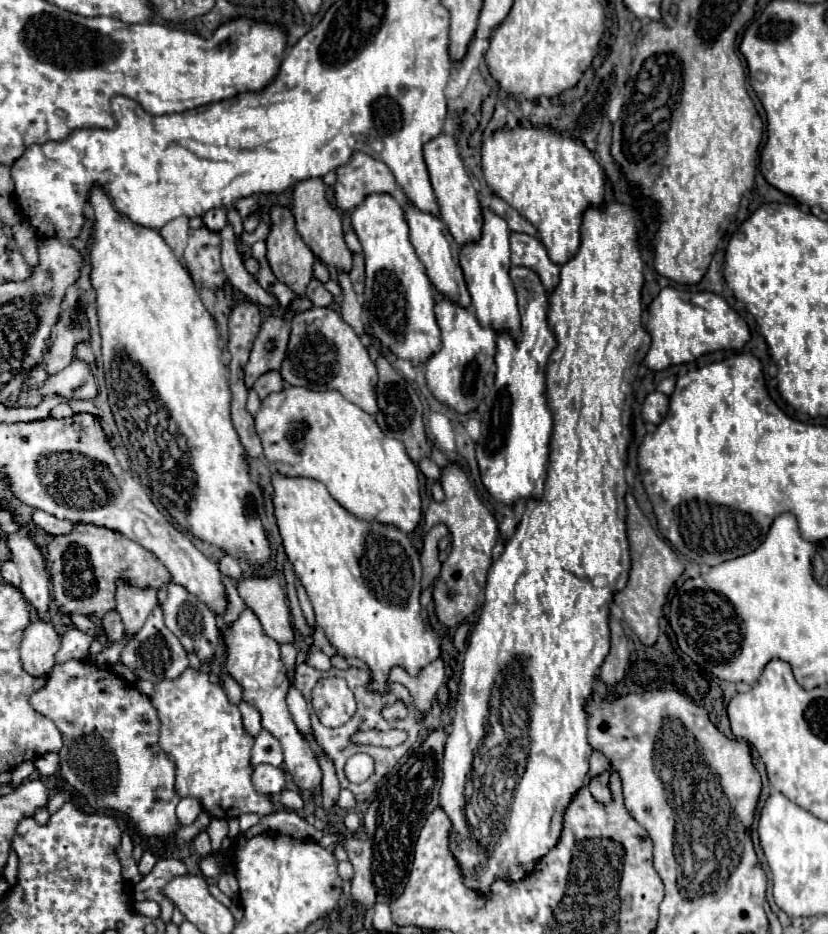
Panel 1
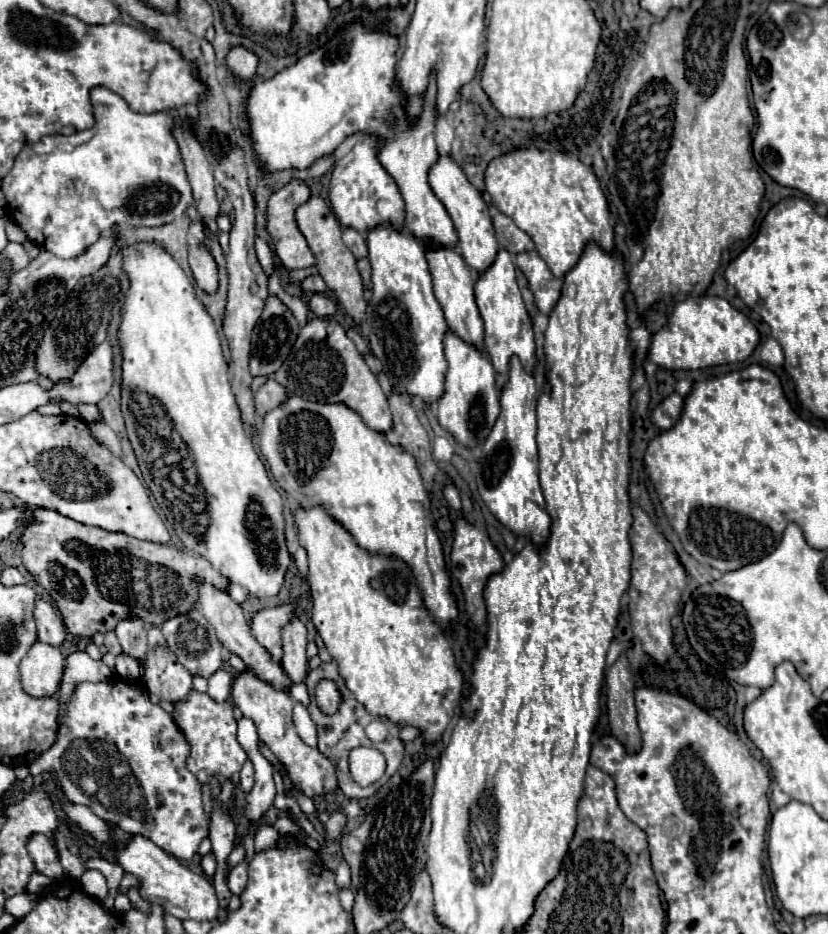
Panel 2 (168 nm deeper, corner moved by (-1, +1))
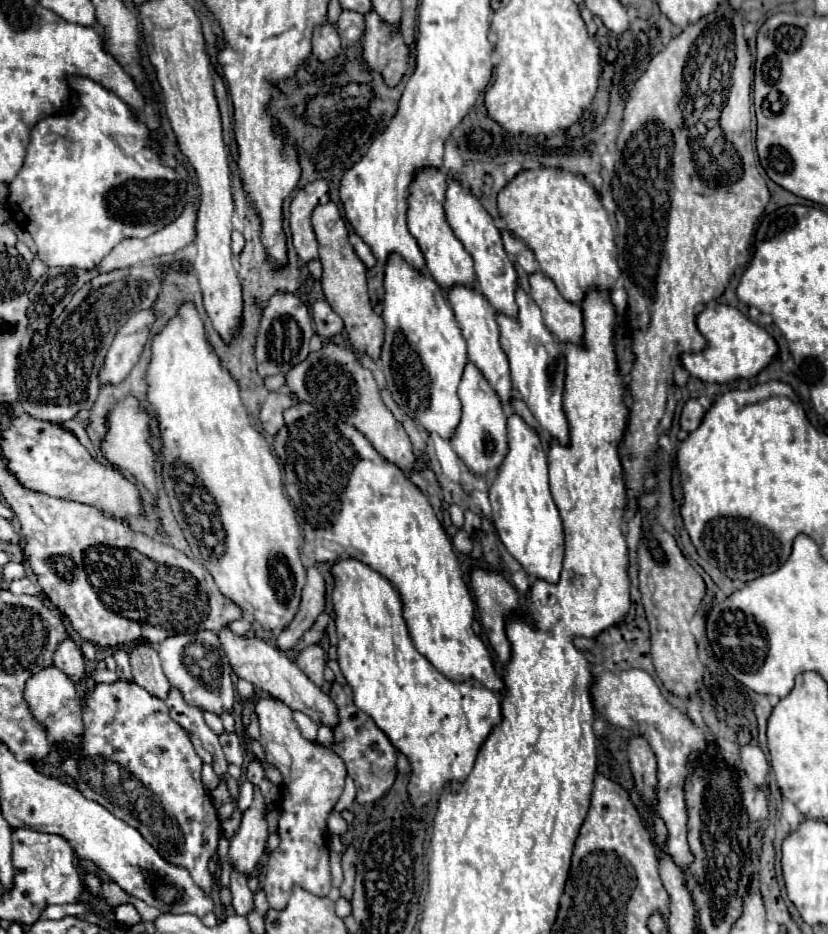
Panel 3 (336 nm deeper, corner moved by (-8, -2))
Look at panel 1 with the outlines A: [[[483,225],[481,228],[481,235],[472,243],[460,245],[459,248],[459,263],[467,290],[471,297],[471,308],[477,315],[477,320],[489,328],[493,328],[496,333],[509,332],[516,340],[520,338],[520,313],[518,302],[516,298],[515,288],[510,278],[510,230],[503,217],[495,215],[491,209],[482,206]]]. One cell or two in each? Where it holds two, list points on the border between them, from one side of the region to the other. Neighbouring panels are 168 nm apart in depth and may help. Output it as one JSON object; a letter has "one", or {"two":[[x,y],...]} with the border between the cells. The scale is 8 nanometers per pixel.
{"A":"one"}

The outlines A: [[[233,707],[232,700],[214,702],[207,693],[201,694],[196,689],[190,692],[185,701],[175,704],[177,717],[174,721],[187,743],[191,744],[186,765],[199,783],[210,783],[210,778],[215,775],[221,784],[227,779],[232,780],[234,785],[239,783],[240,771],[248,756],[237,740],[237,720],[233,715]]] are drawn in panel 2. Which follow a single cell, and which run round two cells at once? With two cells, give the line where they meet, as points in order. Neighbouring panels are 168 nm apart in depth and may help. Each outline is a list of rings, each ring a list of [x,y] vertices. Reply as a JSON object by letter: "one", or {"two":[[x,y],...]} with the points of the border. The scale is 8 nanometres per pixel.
{"A":"one"}

